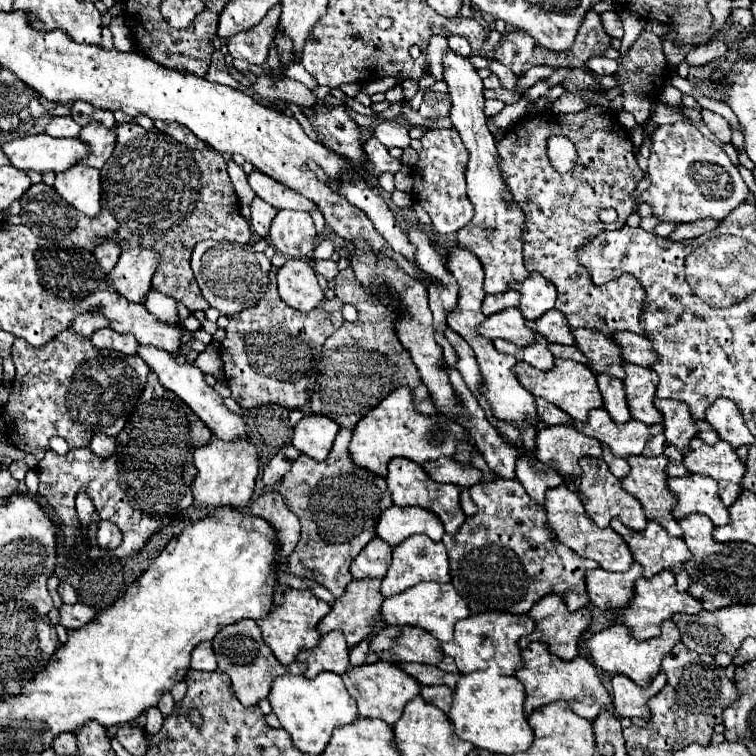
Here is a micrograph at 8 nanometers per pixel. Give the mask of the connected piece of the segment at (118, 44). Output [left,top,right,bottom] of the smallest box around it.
[109,16,133,52]

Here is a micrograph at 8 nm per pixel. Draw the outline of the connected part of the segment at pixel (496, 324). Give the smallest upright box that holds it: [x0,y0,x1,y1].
[477,308,535,346]

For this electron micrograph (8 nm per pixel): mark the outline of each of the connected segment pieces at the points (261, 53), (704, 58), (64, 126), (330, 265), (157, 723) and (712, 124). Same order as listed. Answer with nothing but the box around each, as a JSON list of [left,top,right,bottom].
[[227,4,281,64],[685,38,727,66],[45,116,81,138],[315,260,339,280],[145,708,163,734],[701,108,731,142]]

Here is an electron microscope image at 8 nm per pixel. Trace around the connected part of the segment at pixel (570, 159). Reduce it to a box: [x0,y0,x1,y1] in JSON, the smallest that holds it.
[547,136,577,172]

